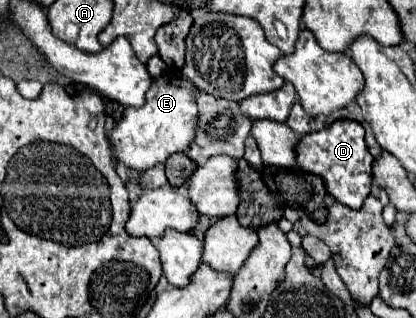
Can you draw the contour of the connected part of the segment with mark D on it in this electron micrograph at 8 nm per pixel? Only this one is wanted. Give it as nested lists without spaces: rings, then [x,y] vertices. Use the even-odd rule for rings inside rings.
[[[336,120],[324,130],[314,134],[304,134],[296,146],[296,162],[302,170],[320,176],[326,190],[340,204],[358,210],[364,198],[370,194],[372,186],[372,154],[364,142],[364,128],[354,120]]]

